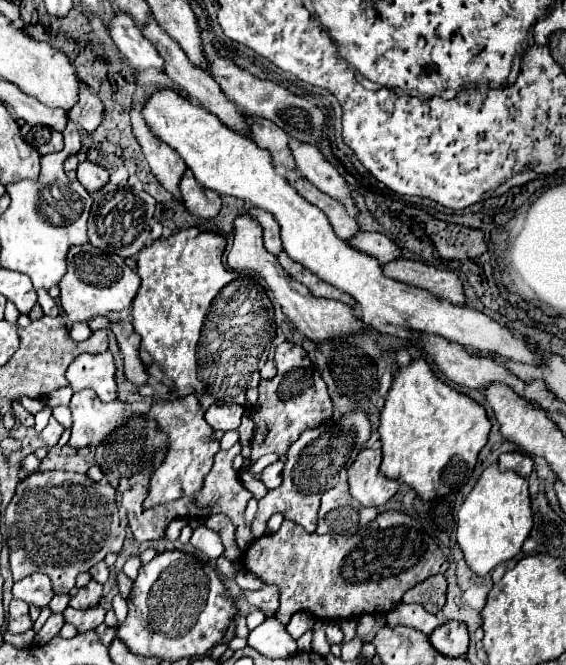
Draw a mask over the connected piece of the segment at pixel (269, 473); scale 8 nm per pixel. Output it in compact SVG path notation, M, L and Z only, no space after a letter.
M278 461L278 463L272 463L268 465L264 471L262 471L262 483L268 487L268 489L276 489L280 483L282 483L282 467L284 467L284 461Z

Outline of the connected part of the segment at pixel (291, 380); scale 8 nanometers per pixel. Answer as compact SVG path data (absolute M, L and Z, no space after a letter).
M280 343L274 351L274 361L278 367L276 377L260 379L258 383L258 407L254 409L254 439L252 439L252 455L250 465L256 463L266 453L286 455L290 443L298 439L298 435L310 427L318 427L322 419L332 417L332 399L328 395L326 383L322 381L316 365L310 361L306 351L294 343Z

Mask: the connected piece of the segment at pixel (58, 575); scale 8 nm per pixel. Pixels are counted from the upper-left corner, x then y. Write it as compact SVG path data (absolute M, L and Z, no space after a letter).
M38 471L22 479L4 515L4 525L8 531L6 543L10 549L10 567L14 581L20 581L40 571L50 577L54 593L68 593L74 587L78 573L88 571L90 567L100 563L108 553L118 553L122 549L128 519L120 515L116 501L118 493L114 489L106 487L104 483L92 481L88 475L72 471Z

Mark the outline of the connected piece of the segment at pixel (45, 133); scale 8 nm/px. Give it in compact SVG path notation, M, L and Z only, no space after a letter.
M42 125L32 127L30 133L26 135L26 141L28 141L40 155L54 153L54 151L62 151L62 147L64 147L64 143L62 143L62 133L50 129L50 127L42 127Z

